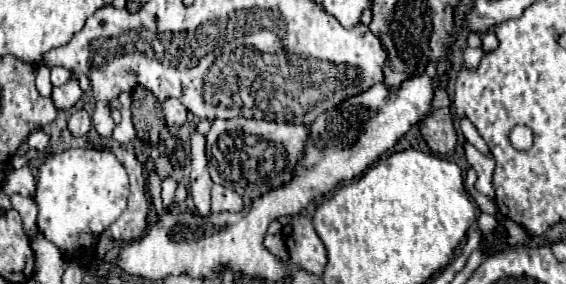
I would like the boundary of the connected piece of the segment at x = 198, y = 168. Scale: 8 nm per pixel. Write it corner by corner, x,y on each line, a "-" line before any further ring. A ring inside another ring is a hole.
194,130
190,134
190,196
194,200
194,206
198,210
200,216
210,216
210,188
212,188
212,180
206,168
206,156
204,156
204,144
206,144
206,136
200,134
198,130

